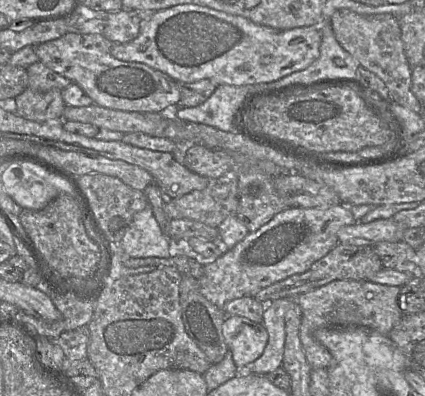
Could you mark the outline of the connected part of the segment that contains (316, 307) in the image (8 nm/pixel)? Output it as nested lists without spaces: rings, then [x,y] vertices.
[[[336,280],[327,285],[308,291],[296,297],[296,302],[302,310],[300,324],[300,340],[307,362],[312,369],[328,368],[332,362],[332,355],[314,338],[314,332],[321,328],[350,328],[363,327],[389,336],[391,330],[401,321],[403,316],[398,306],[400,287],[376,284],[363,280]]]

